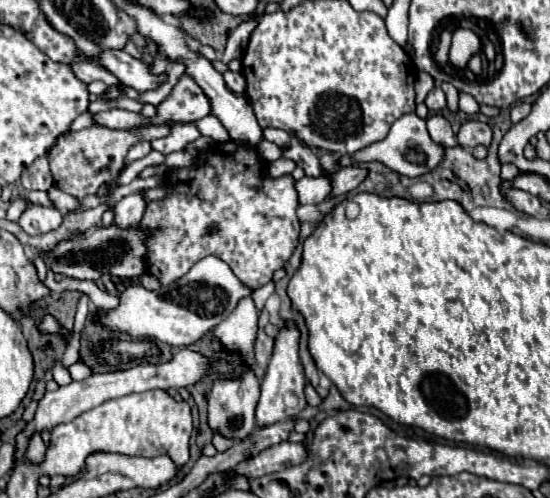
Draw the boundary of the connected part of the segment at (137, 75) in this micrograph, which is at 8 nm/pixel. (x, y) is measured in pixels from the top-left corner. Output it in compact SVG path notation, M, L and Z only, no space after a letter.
M109 50L103 52L95 64L107 68L111 74L115 74L119 78L121 84L135 88L137 92L147 92L147 90L157 90L161 84L167 82L167 72L163 74L155 74L151 70L149 62L143 60L135 60L133 56L129 56L123 50Z

